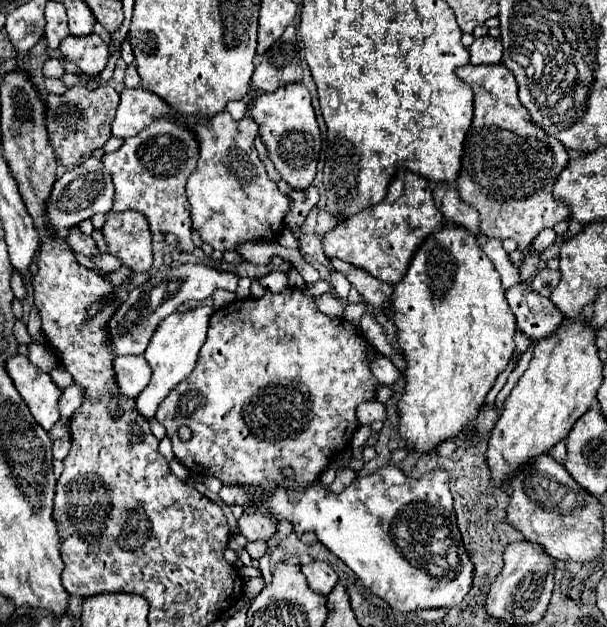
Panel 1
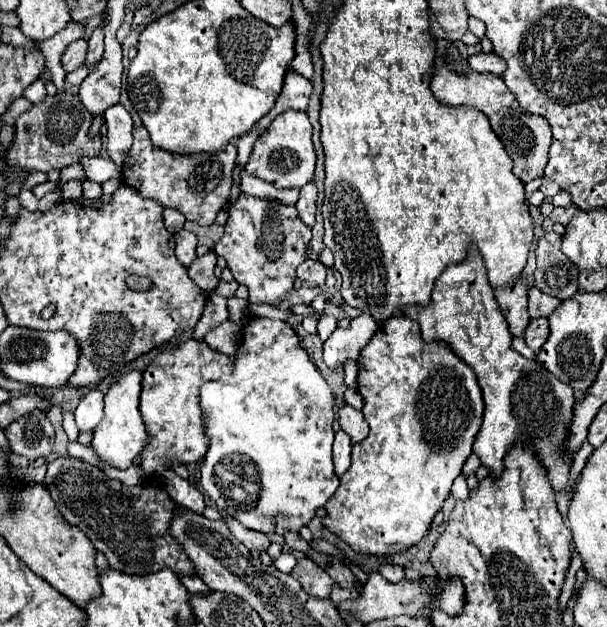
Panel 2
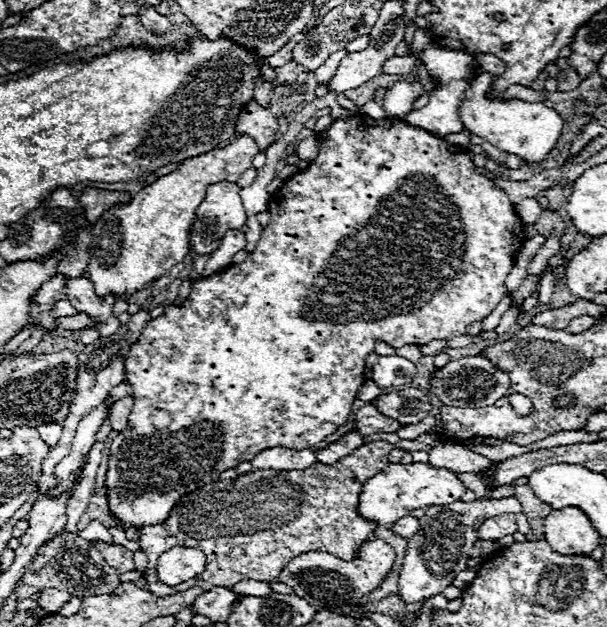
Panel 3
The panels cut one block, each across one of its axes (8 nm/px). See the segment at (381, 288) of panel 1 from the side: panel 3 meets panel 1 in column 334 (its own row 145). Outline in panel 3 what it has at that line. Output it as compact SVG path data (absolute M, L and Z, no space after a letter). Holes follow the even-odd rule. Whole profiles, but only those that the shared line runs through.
M250 102L244 112L236 120L236 130L240 134L248 134L256 140L260 152L266 152L266 148L276 140L278 120L270 114L268 108L258 106L256 102Z

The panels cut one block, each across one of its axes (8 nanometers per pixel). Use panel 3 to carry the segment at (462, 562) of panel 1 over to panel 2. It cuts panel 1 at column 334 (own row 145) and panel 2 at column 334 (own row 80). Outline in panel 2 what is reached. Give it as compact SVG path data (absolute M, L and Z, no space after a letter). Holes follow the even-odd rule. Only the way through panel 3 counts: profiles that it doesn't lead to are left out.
M254 316L254 324L244 326L244 342L238 348L234 372L220 378L220 382L210 382L208 386L204 386L200 406L204 410L206 436L210 440L208 456L204 456L202 468L200 468L200 472L202 472L200 484L206 490L206 494L210 496L210 500L216 504L216 508L222 510L224 514L236 518L244 528L264 532L264 534L270 534L270 532L276 532L276 534L298 532L302 526L308 526L310 520L316 516L316 510L322 508L338 488L338 476L334 474L334 466L332 466L332 442L334 442L332 424L334 424L336 416L334 416L334 394L332 394L330 386L326 384L326 380L322 378L322 374L312 364L312 360L308 358L306 350L300 346L300 340L298 340L296 332L282 320L270 320L270 318Z

